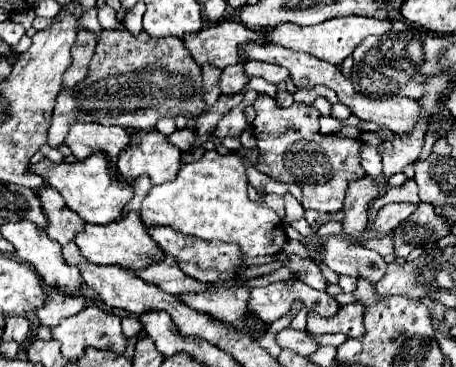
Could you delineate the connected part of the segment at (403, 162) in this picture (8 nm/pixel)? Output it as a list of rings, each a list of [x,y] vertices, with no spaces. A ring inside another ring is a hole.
[[[427,124],[417,126],[413,132],[409,134],[395,134],[393,140],[385,142],[385,146],[389,148],[389,152],[383,156],[383,180],[387,182],[387,178],[395,172],[403,172],[403,168],[411,162],[417,160],[421,148],[423,148],[423,136],[429,130]]]

